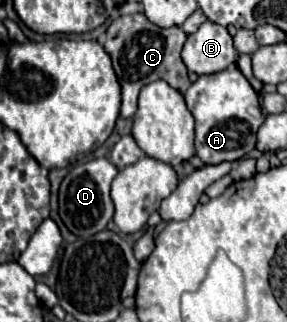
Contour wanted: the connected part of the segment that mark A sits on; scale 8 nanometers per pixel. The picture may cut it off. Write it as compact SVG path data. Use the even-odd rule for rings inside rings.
M236 65L212 75L200 75L184 93L186 105L196 119L196 155L206 165L244 159L256 149L256 133L264 123L266 113L260 107L258 93Z

